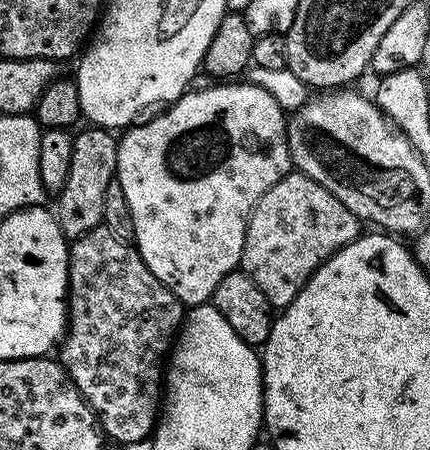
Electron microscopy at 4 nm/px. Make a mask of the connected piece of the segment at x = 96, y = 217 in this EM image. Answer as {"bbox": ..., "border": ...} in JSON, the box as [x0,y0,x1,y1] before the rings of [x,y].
{"bbox":[53,128,117,240],"border":[[[86,128],[74,135],[73,160],[69,164],[69,180],[58,194],[56,206],[53,206],[55,219],[59,222],[61,232],[68,240],[74,240],[93,232],[103,225],[105,192],[109,184],[116,181],[117,148],[116,135],[102,128]]]}

